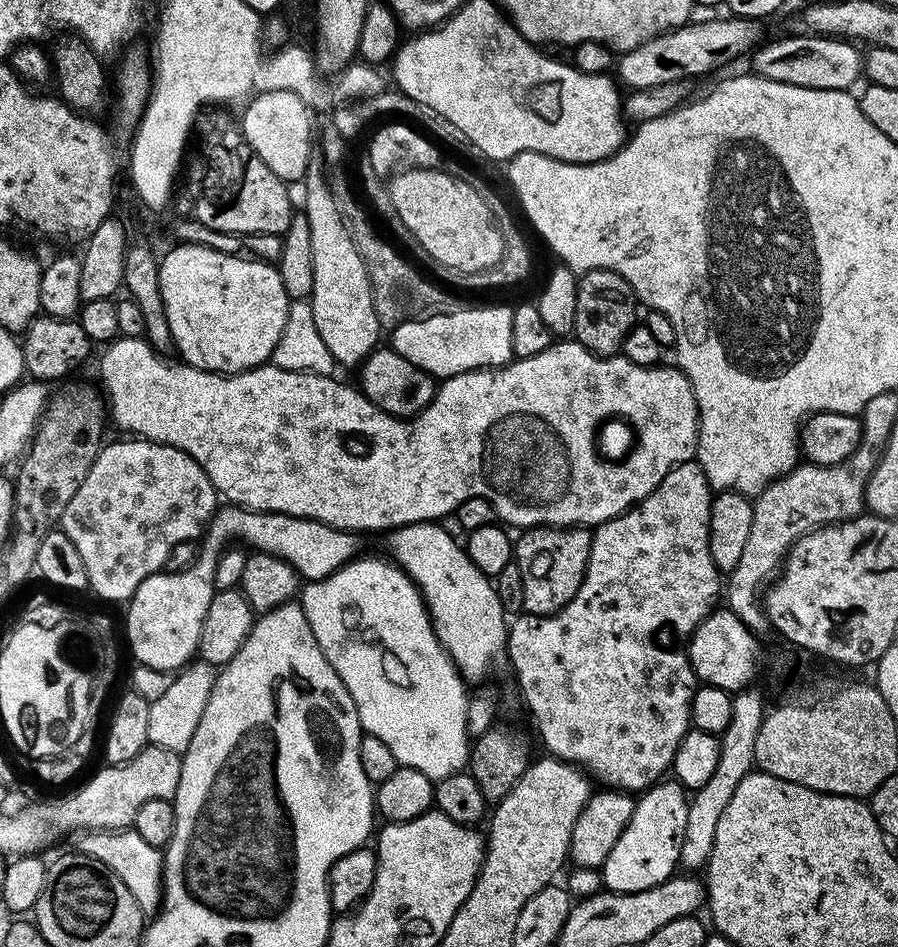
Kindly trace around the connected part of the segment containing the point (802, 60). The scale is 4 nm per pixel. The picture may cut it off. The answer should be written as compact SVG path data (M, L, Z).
M807 34L808 36L784 36L781 40L769 39L751 53L751 71L764 80L782 82L790 86L802 86L814 90L851 89L852 83L862 76L862 52L855 43L832 34Z

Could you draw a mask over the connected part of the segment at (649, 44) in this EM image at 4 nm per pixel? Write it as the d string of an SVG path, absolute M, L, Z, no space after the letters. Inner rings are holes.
M731 14L723 16L714 20L697 19L680 28L673 28L671 32L661 32L637 48L623 53L618 60L619 79L624 79L629 84L628 88L635 90L680 82L683 76L704 76L707 72L726 67L739 52L751 53L765 39L764 20Z

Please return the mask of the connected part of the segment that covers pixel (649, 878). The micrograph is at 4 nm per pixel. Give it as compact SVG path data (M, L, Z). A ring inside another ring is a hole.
M656 782L643 793L641 800L635 801L632 809L632 817L626 826L626 830L614 842L614 850L606 858L602 869L604 875L603 887L610 892L641 892L657 888L659 884L673 879L680 863L680 847L684 841L684 831L686 830L686 818L688 817L688 805L690 796L679 783L664 784Z

